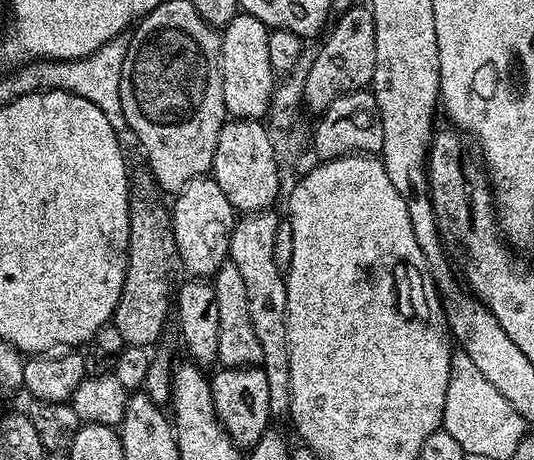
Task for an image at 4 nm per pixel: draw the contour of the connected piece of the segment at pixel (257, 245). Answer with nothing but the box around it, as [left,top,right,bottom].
[228,210,290,418]

